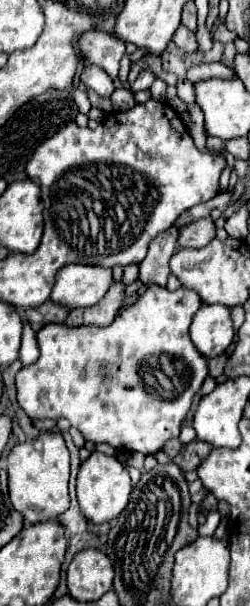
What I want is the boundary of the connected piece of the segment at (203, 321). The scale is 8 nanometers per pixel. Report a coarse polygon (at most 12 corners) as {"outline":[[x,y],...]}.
{"outline":[[202,305],[190,339],[206,359],[234,339],[230,309]]}

